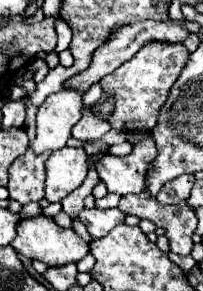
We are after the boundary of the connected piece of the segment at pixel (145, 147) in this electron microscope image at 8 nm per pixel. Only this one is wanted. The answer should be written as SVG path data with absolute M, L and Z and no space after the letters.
M152 137L134 145L132 153L126 157L106 155L98 165L100 181L106 183L110 193L128 195L144 191L144 169L148 161L156 157L156 145L152 145Z

